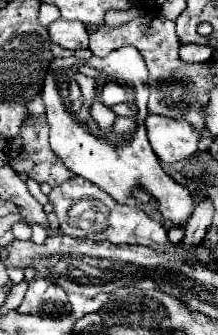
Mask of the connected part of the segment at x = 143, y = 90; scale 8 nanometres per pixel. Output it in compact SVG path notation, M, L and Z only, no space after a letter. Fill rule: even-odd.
M120 47L112 51L106 57L91 56L86 60L86 65L102 71L108 75L112 81L120 83L128 91L134 91L134 105L124 103L116 105L114 111L118 115L130 117L134 121L142 121L148 111L146 111L146 101L148 101L148 69L144 63L144 57L136 47Z

